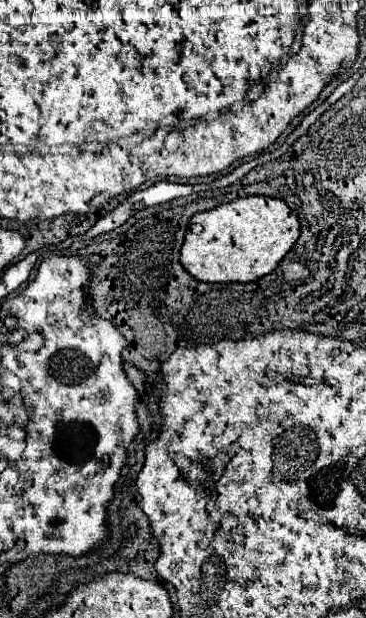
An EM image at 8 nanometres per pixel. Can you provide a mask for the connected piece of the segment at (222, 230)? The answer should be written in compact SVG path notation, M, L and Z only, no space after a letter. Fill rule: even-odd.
M263 195L239 197L235 201L219 205L215 209L195 213L191 217L191 223L199 223L203 227L203 231L199 235L189 235L189 231L185 233L185 241L181 245L181 265L189 275L193 275L197 281L203 281L203 283L257 281L279 265L279 261L287 255L287 251L299 237L297 215L281 199L271 199L271 197L263 197Z

